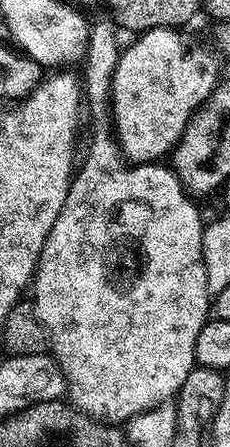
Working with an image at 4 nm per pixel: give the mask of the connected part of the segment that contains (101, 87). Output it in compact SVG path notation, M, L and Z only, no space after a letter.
M112 20L92 22L89 25L89 42L85 44L85 77L83 76L83 97L87 102L87 113L93 116L97 126L93 129L93 138L89 141L89 158L80 162L74 179L69 185L67 199L63 203L63 211L59 211L59 219L55 219L55 227L47 235L43 243L43 251L39 255L37 272L31 282L31 300L37 317L45 324L49 333L49 344L52 356L65 372L67 397L70 402L88 417L110 423L124 423L143 411L162 405L164 401L176 398L178 389L183 387L183 379L195 368L195 339L199 339L199 331L211 317L211 294L207 287L207 271L201 262L201 231L203 220L201 213L193 206L194 198L190 196L177 174L172 168L161 163L127 163L122 156L123 150L111 128L111 94L113 92L113 76L117 61L121 58L122 46L117 45L119 30Z

